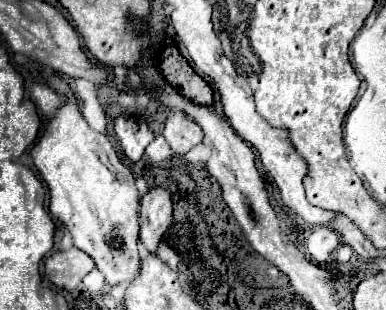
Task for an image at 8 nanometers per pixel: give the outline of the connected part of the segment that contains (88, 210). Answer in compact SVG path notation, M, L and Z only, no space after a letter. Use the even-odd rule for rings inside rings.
M44 70L40 76L52 90L56 90L58 94L62 94L66 98L66 102L56 110L56 114L48 122L44 134L38 138L38 142L30 150L32 162L38 168L40 176L44 178L44 182L48 184L48 190L50 190L48 210L50 210L52 218L60 220L68 228L74 246L82 252L86 252L98 264L96 268L104 272L104 276L110 284L120 284L124 280L132 282L140 270L140 254L138 254L138 200L140 200L140 194L134 186L134 174L120 162L108 136L92 130L88 126L88 122L84 120L84 116L78 110L78 102L74 98L70 86L52 70ZM84 218L98 218L98 222L94 224Z

